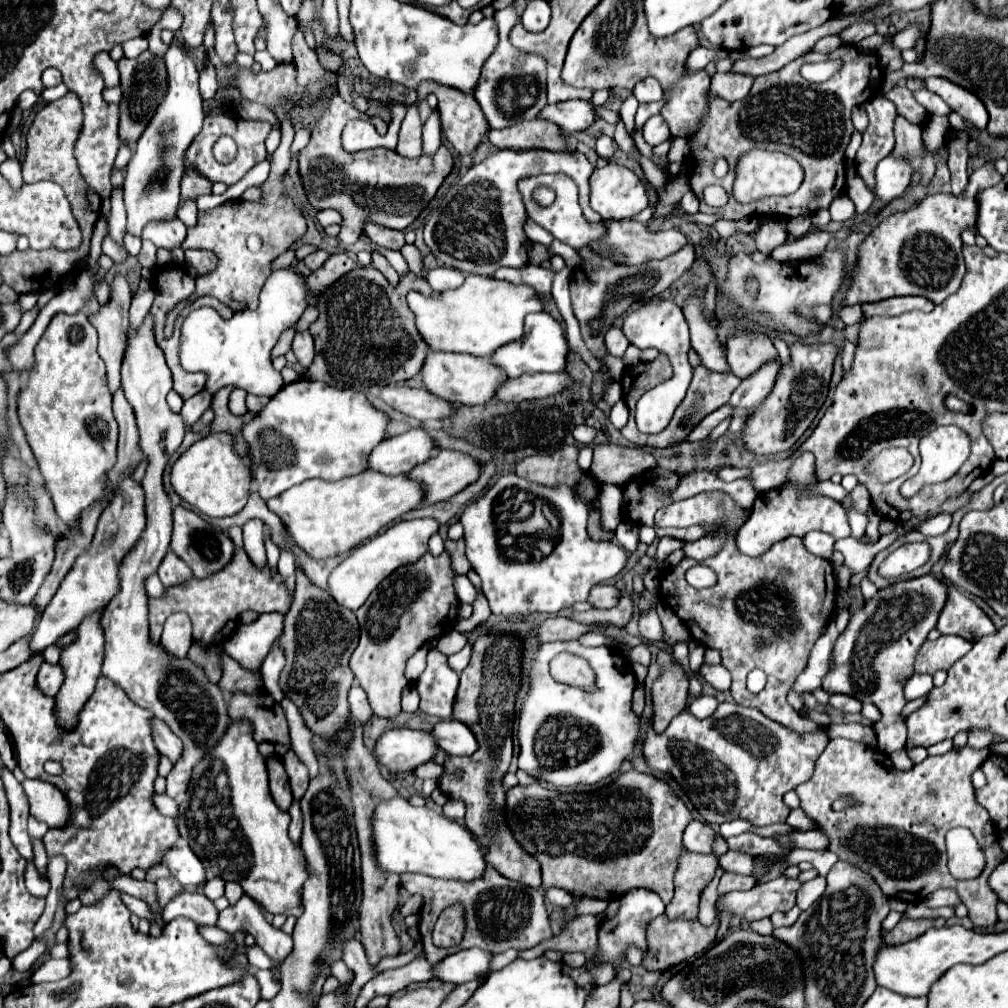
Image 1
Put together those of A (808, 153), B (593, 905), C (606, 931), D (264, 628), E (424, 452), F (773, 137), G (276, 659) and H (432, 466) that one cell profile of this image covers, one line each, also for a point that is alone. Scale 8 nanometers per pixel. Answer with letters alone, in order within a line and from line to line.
A F
B
C
D
E
G
H

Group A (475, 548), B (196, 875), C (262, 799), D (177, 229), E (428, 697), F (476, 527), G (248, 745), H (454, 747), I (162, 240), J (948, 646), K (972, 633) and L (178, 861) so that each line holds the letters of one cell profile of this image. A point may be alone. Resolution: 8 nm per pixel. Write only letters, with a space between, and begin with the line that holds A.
A F
B L
C G
D I
E
H
J
K

